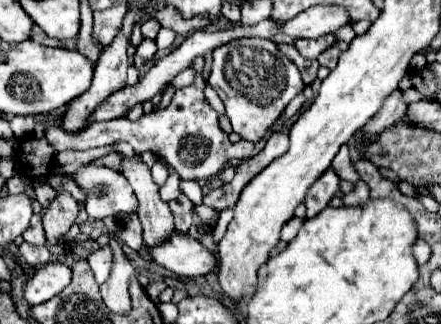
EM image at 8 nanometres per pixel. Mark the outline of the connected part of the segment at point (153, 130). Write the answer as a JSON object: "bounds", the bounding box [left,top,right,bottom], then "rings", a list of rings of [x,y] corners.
{"bounds":[45,57,253,179],"rings":[[[197,57],[191,63],[191,69],[195,71],[195,79],[189,87],[183,87],[175,91],[173,101],[167,109],[147,113],[139,121],[129,121],[125,117],[103,121],[103,123],[91,123],[83,131],[69,133],[61,127],[49,127],[45,137],[53,145],[55,151],[83,151],[91,147],[105,147],[113,145],[117,141],[127,141],[131,147],[141,155],[145,151],[151,151],[153,155],[161,157],[165,163],[169,163],[181,179],[207,179],[211,175],[217,175],[221,169],[227,167],[227,159],[249,159],[253,155],[253,143],[237,141],[231,143],[227,133],[221,131],[217,113],[207,105],[203,97],[205,81],[201,77],[203,71],[203,57]]]}

